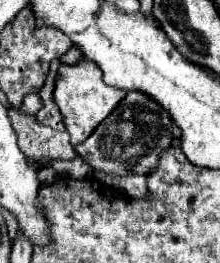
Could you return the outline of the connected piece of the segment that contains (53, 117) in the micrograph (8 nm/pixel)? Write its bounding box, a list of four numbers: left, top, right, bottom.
[36,60,64,130]

